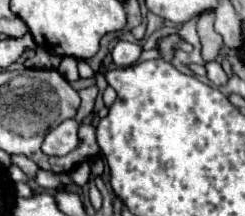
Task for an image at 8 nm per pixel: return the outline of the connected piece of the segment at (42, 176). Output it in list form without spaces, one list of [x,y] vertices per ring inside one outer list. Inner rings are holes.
[[[39,170],[39,174],[37,174],[37,184],[43,186],[45,190],[57,190],[57,188],[67,188],[67,186],[71,186],[73,180],[71,180],[69,174],[56,174]]]

